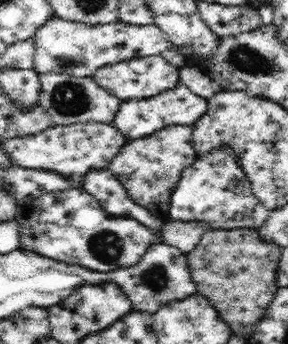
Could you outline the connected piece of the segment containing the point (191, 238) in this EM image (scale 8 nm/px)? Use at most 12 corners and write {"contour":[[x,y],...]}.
{"contour":[[170,221],[158,234],[187,254],[211,230],[201,221]]}

